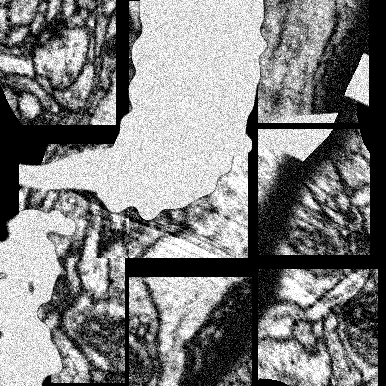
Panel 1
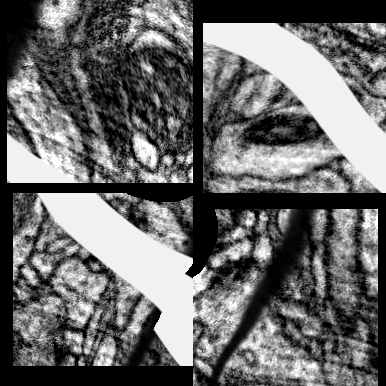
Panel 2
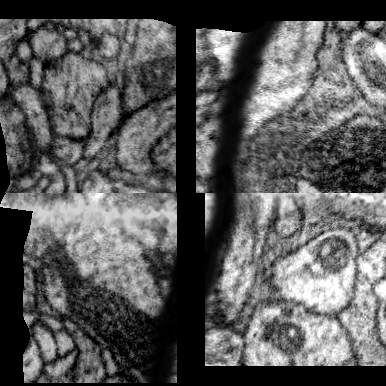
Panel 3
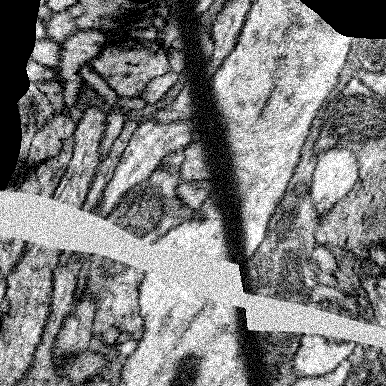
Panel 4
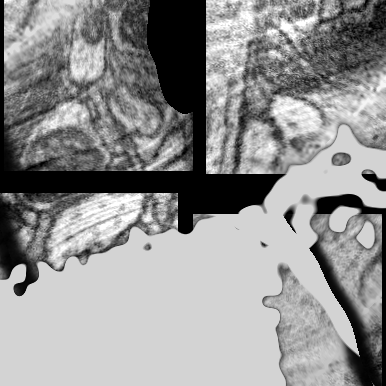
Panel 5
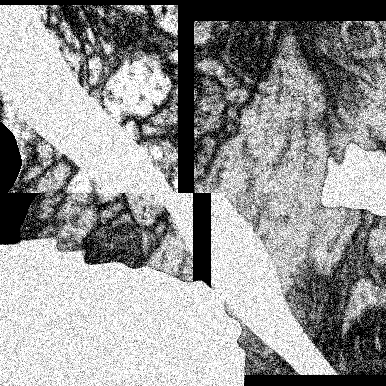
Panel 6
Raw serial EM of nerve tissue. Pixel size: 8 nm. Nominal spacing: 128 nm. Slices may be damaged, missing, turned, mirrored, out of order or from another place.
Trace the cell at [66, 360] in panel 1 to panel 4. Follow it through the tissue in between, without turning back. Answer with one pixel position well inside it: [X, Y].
[29, 285]

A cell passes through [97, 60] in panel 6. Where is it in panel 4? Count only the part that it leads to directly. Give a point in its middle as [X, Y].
[156, 89]

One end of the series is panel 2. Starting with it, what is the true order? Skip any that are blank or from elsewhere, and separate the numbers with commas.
2, 3, 1, 4, 5, 6

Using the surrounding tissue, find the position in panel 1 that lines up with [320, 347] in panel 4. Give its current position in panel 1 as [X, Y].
[311, 273]

